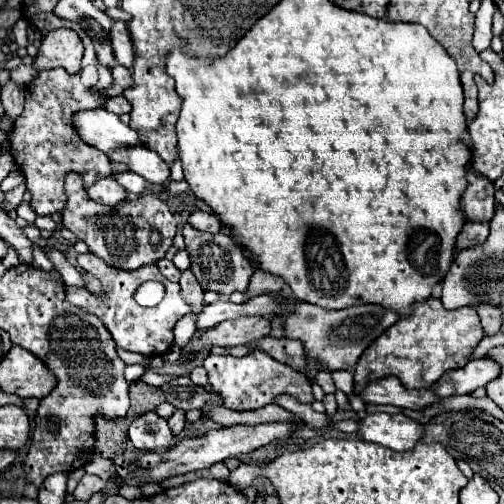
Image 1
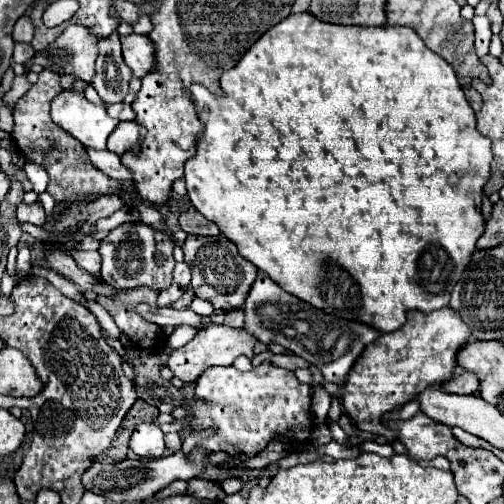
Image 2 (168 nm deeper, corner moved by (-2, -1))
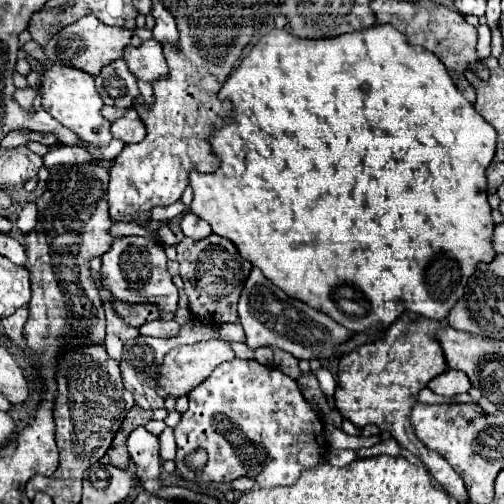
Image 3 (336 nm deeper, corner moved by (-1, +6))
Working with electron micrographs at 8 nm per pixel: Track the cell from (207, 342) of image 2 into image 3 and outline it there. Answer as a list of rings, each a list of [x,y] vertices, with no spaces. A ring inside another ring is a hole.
[[[210,338],[210,340],[202,340],[202,342],[196,342],[196,344],[190,344],[190,346],[178,346],[178,348],[172,348],[166,356],[164,356],[164,362],[162,362],[162,382],[160,382],[160,394],[166,398],[168,394],[172,396],[184,396],[188,394],[192,388],[196,388],[196,384],[204,382],[210,372],[222,364],[222,362],[228,362],[228,360],[234,360],[236,354],[232,350],[232,344],[222,340],[222,338]]]

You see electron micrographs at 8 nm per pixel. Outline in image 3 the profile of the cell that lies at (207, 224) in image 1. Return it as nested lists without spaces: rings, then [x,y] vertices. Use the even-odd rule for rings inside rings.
[[[186,212],[186,214],[182,216],[180,228],[182,228],[182,232],[184,232],[188,238],[192,238],[192,240],[202,240],[202,238],[206,238],[206,236],[212,234],[210,224],[208,224],[206,220],[198,218],[198,216],[192,214],[192,212]]]

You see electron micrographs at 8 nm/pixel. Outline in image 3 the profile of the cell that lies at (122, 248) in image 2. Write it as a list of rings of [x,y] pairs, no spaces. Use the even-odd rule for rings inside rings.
[[[122,236],[116,238],[110,250],[102,256],[102,284],[114,294],[114,298],[124,302],[152,302],[160,308],[164,320],[172,320],[178,304],[178,288],[172,282],[172,276],[166,270],[166,252],[164,246],[152,238],[144,236]]]

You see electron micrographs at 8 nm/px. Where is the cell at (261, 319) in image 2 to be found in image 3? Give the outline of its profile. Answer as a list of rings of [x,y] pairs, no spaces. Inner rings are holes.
[[[252,268],[238,302],[238,318],[246,332],[248,348],[256,350],[260,346],[274,346],[284,352],[294,354],[298,360],[332,360],[338,354],[338,346],[352,338],[354,332],[332,320],[328,314],[310,308],[308,304],[290,298],[284,290],[274,286],[260,268]]]

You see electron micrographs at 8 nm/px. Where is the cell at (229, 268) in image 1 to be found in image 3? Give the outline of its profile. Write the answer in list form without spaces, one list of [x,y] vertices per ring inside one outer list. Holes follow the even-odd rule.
[[[210,234],[204,240],[184,238],[178,246],[178,262],[180,262],[180,276],[184,280],[184,292],[188,294],[190,310],[210,326],[218,326],[224,322],[238,322],[236,304],[244,282],[252,270],[252,264],[244,260],[236,246],[228,238],[220,238]]]

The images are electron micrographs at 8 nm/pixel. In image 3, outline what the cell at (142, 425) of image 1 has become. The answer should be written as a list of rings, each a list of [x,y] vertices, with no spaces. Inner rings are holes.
[[[138,426],[128,436],[128,452],[136,464],[136,472],[142,476],[144,486],[160,480],[160,442],[158,436],[150,434],[144,426]]]

